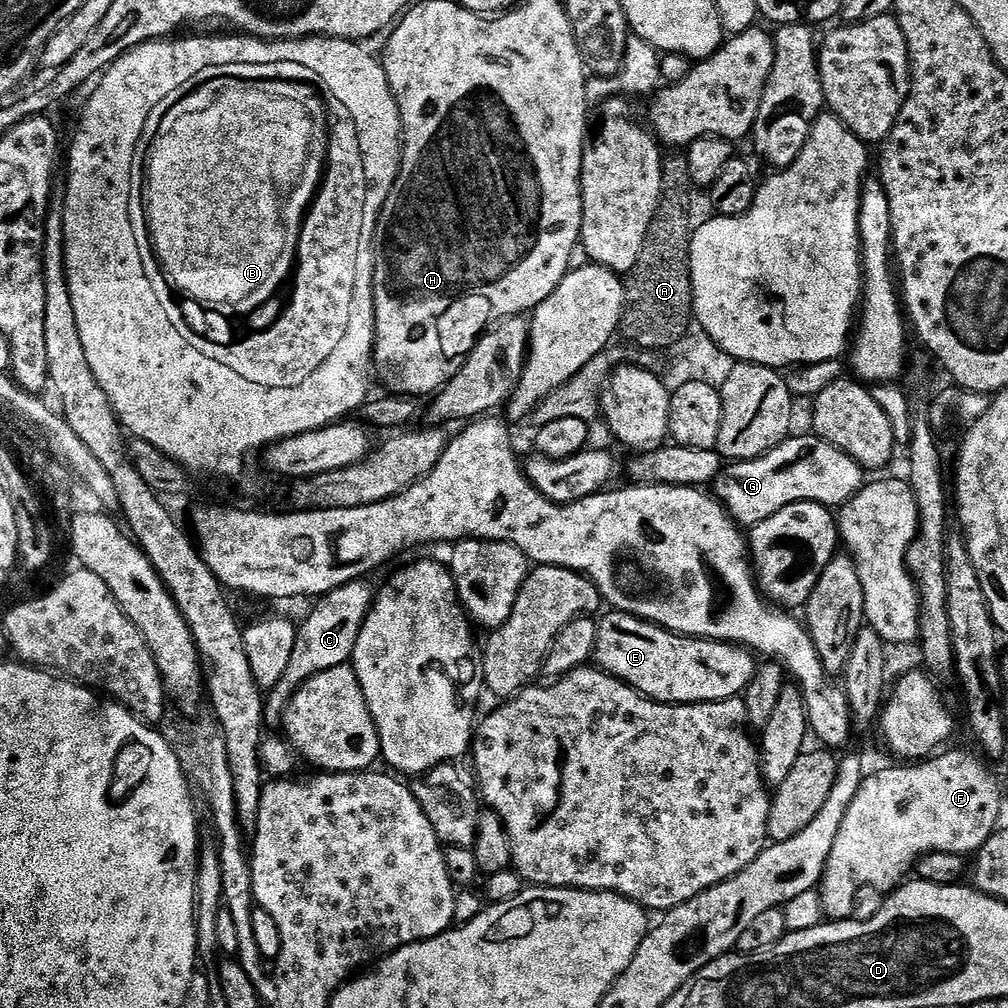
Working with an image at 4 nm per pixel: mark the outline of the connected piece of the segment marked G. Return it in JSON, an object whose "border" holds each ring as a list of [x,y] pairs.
{"border":[[[790,436],[758,459],[727,465],[714,483],[715,497],[739,525],[755,527],[778,510],[798,501],[818,501],[838,508],[847,504],[866,483],[866,472],[856,460],[819,437]]]}

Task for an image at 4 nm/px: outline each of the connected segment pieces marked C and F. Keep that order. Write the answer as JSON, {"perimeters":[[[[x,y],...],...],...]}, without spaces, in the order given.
{"perimeters":[[[[364,580],[352,581],[342,587],[330,591],[321,597],[308,618],[297,627],[294,648],[286,671],[278,684],[269,689],[265,697],[264,721],[267,727],[283,723],[285,708],[293,700],[294,694],[314,674],[322,670],[332,669],[334,666],[349,663],[353,650],[356,649],[358,634],[368,616],[374,599],[374,590]]],[[[944,752],[933,755],[931,758],[925,759],[923,762],[908,762],[903,766],[905,768],[880,768],[877,772],[869,771],[861,782],[861,788],[854,795],[849,809],[846,810],[846,816],[842,819],[841,829],[838,830],[838,836],[834,840],[833,849],[830,850],[829,860],[825,864],[823,880],[818,885],[818,895],[823,911],[829,912],[832,920],[846,920],[853,915],[852,912],[856,908],[856,895],[863,888],[877,888],[883,894],[891,893],[900,887],[909,879],[910,873],[915,869],[917,860],[921,856],[930,854],[931,852],[959,852],[961,854],[975,854],[979,852],[980,847],[992,837],[992,833],[997,831],[1000,820],[1000,784],[996,781],[996,776],[987,768],[989,765],[985,763],[979,755],[975,756],[972,752]]]]}

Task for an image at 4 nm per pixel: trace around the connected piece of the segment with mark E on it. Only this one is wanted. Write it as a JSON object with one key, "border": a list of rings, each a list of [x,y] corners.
{"border":[[[612,610],[609,613],[605,620],[599,621],[595,667],[610,673],[611,676],[617,676],[650,700],[664,704],[715,704],[717,700],[730,700],[744,694],[756,677],[757,657],[747,647],[698,636],[679,636],[676,632],[632,616],[628,612]]]}

